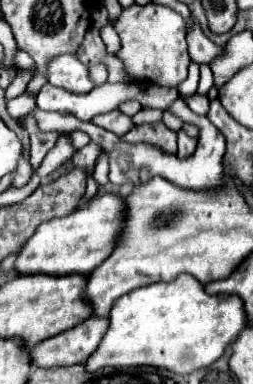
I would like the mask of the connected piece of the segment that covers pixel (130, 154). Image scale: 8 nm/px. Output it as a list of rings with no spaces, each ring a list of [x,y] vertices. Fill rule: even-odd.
[[[180,98],[170,106],[170,110],[182,118],[182,122],[194,122],[196,126],[200,126],[200,138],[198,138],[198,146],[194,150],[192,156],[188,158],[180,158],[178,154],[168,154],[162,148],[154,146],[154,144],[128,144],[124,142],[120,136],[94,126],[92,122],[82,122],[72,114],[60,114],[60,112],[44,112],[44,110],[34,110],[30,112],[36,122],[40,132],[48,132],[48,130],[82,130],[86,132],[92,142],[96,142],[100,148],[108,148],[110,152],[110,182],[114,184],[124,184],[124,180],[130,180],[134,186],[146,184],[150,178],[154,176],[162,176],[164,180],[172,182],[178,188],[184,190],[194,190],[194,192],[202,192],[202,190],[218,190],[220,186],[224,186],[224,168],[222,168],[222,160],[224,152],[226,152],[226,144],[224,144],[224,136],[220,136],[220,132],[216,132],[216,126],[206,118],[206,116],[198,116],[194,114]]]

